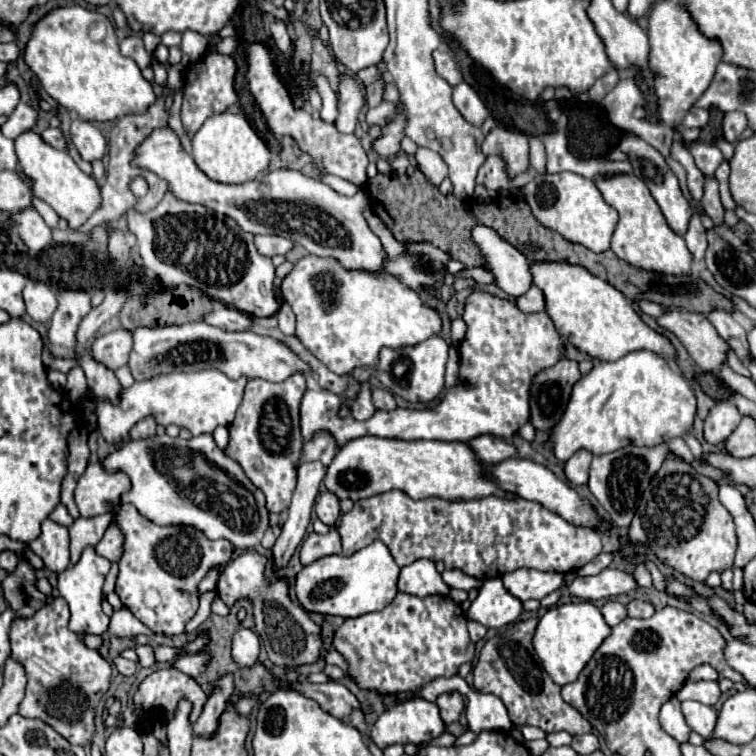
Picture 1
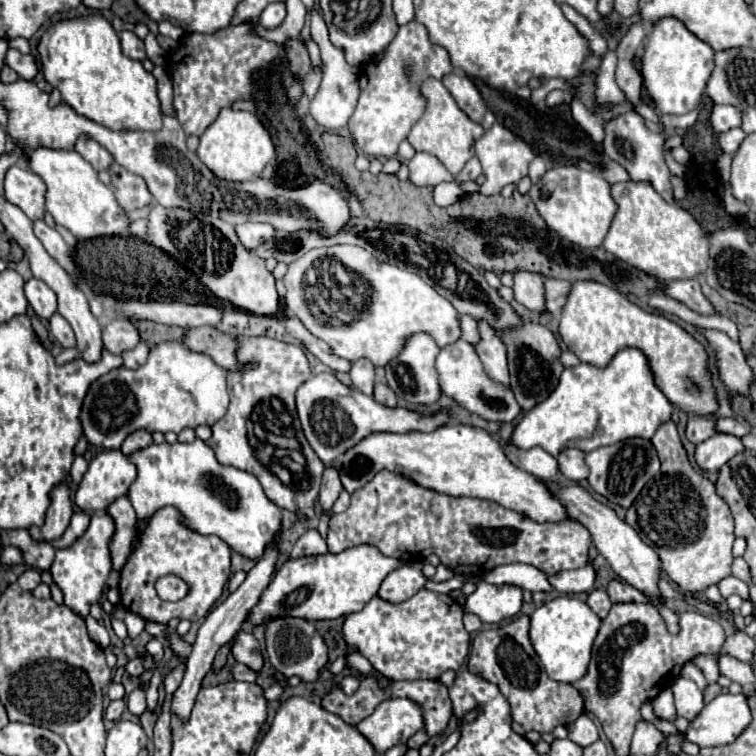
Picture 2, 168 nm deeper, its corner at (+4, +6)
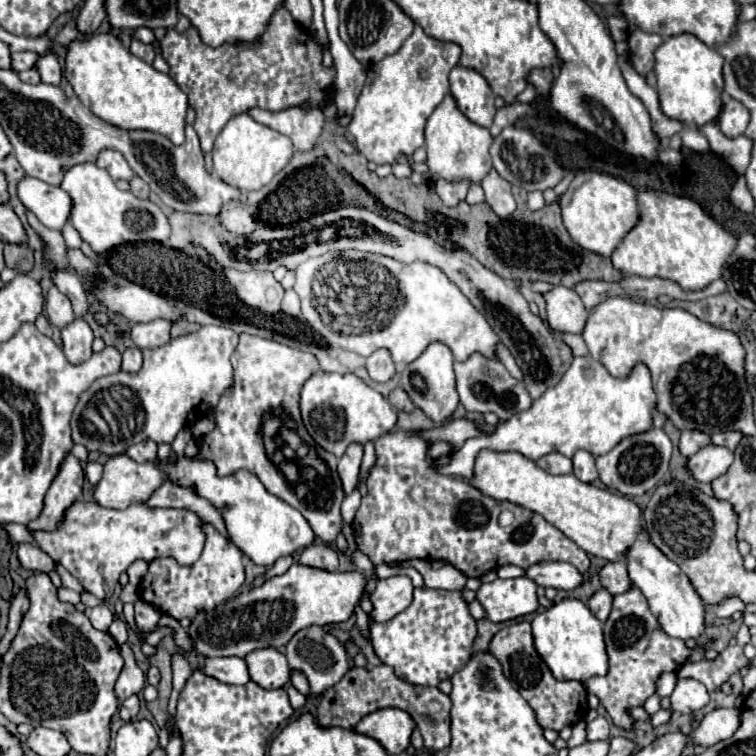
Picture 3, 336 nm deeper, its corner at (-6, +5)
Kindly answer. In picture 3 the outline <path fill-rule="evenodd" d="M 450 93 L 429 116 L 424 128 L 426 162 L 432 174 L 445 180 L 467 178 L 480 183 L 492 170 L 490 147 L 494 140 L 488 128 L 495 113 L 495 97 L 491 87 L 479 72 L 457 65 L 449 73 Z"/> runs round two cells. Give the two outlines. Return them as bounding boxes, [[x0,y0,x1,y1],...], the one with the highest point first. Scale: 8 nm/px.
[[449,65,498,129],[424,93,494,183]]

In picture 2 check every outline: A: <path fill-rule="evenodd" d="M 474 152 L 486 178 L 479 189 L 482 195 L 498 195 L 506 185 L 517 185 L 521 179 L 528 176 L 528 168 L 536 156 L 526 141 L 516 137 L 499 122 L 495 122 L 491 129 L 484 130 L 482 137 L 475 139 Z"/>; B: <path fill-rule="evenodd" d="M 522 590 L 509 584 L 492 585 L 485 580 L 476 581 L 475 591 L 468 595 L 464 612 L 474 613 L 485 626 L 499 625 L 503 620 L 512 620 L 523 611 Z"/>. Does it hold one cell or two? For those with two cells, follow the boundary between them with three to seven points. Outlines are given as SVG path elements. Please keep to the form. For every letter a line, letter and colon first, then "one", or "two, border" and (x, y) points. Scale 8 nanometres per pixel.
A: one
B: one

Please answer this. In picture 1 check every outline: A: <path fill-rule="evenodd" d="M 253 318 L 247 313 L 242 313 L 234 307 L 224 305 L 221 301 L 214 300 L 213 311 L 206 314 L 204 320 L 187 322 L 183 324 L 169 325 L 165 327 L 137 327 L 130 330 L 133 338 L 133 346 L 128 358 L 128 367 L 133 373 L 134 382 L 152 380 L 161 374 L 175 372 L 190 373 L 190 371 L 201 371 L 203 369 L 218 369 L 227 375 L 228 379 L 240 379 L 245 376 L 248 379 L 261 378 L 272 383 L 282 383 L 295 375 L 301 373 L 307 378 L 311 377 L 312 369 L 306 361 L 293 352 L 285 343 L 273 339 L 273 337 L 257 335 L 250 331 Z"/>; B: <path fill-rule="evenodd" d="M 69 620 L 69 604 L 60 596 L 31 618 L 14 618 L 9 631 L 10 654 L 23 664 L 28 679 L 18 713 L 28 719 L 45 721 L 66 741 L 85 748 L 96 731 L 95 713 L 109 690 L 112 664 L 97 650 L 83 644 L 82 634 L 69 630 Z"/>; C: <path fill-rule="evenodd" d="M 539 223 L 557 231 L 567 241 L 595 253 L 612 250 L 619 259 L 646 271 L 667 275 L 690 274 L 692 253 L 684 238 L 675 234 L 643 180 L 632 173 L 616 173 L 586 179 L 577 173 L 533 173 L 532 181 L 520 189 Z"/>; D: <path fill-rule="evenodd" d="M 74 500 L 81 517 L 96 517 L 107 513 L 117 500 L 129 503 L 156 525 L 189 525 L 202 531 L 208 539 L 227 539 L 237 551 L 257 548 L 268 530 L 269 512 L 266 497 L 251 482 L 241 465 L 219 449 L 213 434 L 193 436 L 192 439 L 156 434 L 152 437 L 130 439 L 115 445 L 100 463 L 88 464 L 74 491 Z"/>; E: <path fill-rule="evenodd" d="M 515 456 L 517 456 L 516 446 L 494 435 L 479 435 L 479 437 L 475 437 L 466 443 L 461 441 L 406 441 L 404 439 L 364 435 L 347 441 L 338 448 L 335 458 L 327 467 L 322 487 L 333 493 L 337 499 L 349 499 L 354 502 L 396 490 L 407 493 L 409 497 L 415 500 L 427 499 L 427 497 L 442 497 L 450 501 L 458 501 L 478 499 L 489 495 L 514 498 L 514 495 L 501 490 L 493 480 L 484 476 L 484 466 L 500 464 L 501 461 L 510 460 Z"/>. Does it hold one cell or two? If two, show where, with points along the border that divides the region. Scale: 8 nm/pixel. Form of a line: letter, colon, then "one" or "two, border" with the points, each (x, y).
A: two, border (203, 320), (229, 331), (249, 330)
B: one
C: two, border (591, 180), (601, 196), (617, 211), (617, 222), (610, 238), (610, 249)
D: two, border (100, 463), (107, 472), (119, 471), (129, 479), (130, 488), (120, 499)
E: two, border (466, 443), (476, 458), (485, 464)

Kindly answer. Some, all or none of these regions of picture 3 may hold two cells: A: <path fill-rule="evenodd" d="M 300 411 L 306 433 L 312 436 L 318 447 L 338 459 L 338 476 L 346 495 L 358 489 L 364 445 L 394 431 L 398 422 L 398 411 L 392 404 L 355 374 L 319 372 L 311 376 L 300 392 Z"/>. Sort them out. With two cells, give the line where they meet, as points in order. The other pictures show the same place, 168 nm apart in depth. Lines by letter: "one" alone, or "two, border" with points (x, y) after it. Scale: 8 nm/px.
A: two, border (363, 445), (358, 442), (352, 443), (338, 459)

